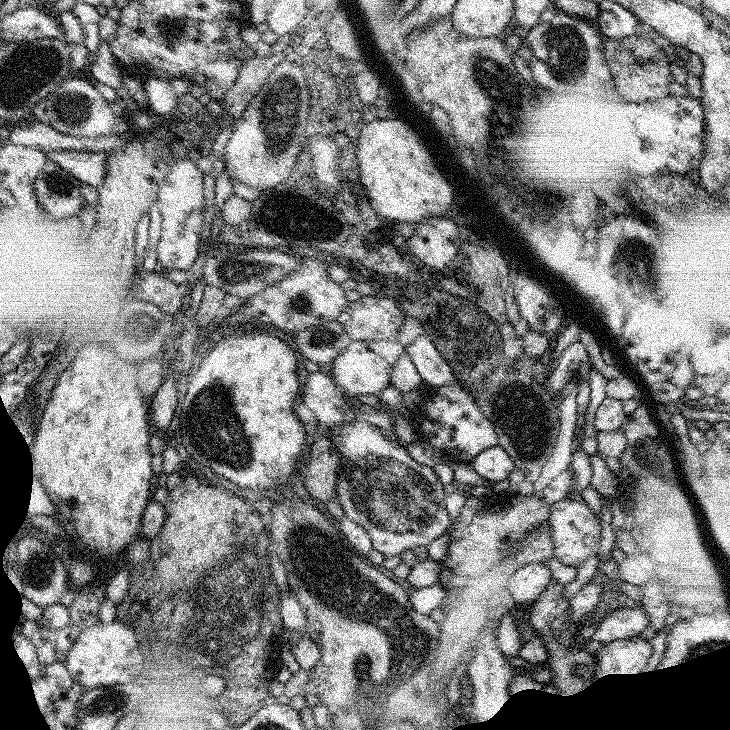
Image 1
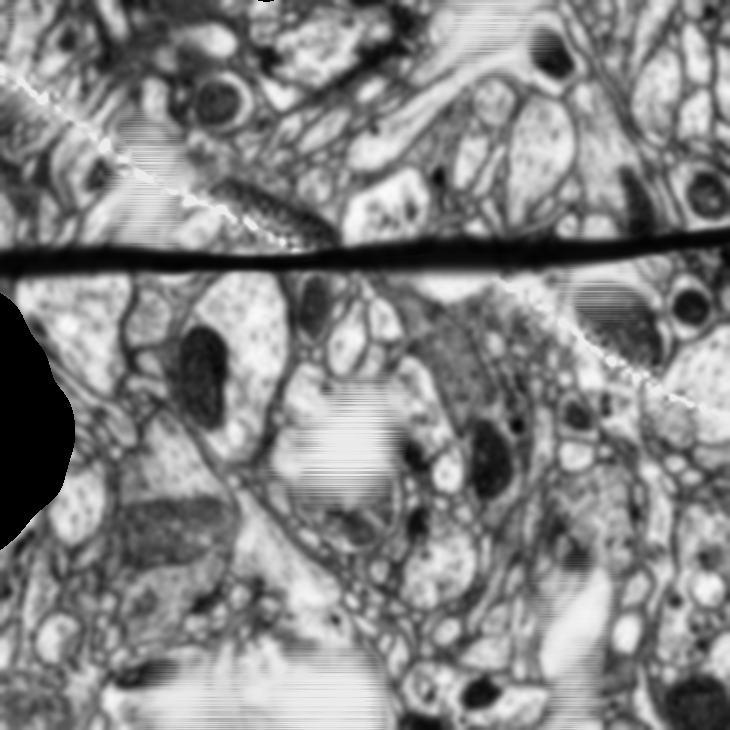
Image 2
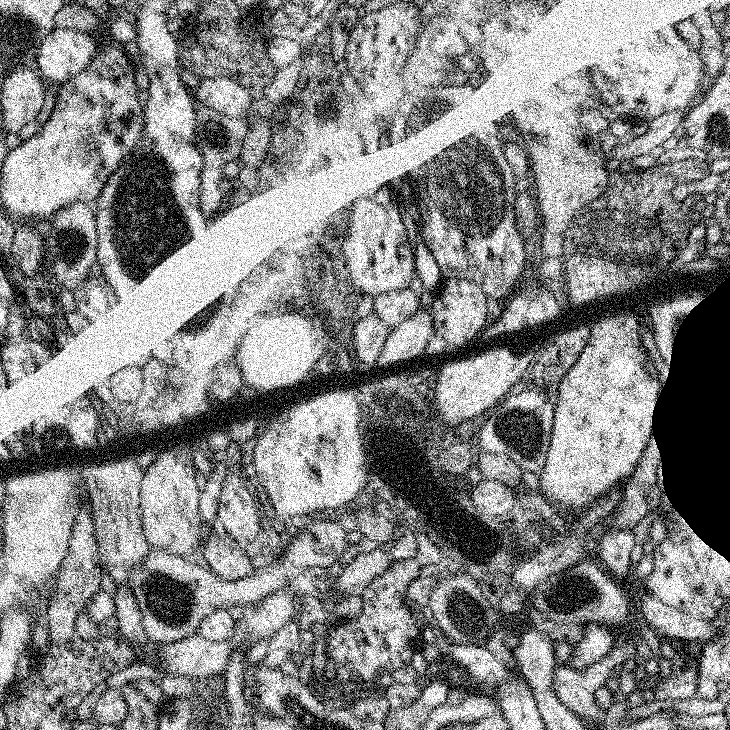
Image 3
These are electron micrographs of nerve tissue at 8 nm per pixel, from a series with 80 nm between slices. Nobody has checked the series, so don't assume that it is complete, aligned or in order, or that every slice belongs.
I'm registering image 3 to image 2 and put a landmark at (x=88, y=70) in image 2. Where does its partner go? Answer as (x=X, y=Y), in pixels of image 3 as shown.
(x=603, y=705)

